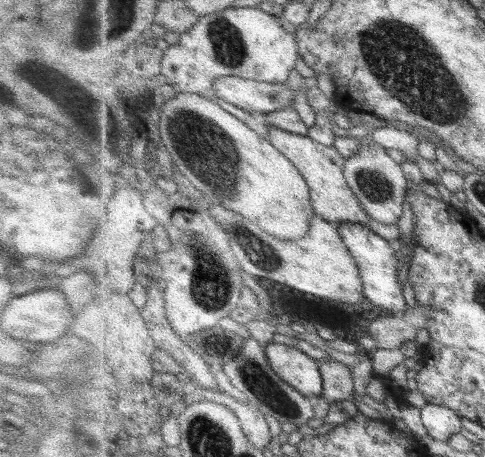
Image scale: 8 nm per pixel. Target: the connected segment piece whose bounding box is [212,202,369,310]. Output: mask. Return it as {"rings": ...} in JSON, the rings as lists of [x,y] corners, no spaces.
{"rings":[[[213,202],[212,213],[222,226],[228,226],[236,257],[239,258],[244,271],[255,278],[270,278],[286,286],[298,288],[302,292],[316,294],[328,300],[338,300],[344,304],[352,304],[362,310],[369,307],[360,263],[356,261],[355,255],[344,242],[340,227],[334,222],[317,215],[304,238],[288,240],[266,234],[260,226],[238,216],[236,212],[230,212],[227,207],[218,202]]]}

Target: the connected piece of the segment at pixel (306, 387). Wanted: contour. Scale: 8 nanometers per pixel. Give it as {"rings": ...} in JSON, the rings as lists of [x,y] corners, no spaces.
{"rings":[[[270,343],[266,347],[270,363],[278,375],[304,395],[323,396],[325,382],[320,361],[312,358],[298,346]]]}

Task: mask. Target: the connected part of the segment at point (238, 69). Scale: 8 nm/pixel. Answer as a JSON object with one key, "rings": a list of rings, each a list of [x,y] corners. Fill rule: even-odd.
{"rings":[[[230,7],[222,12],[200,17],[200,20],[186,33],[182,33],[177,45],[170,45],[162,59],[162,72],[177,93],[200,94],[218,102],[219,96],[215,82],[218,78],[240,76],[242,78],[266,81],[269,83],[288,83],[296,64],[300,60],[299,39],[294,38],[282,26],[280,19],[256,7]]]}

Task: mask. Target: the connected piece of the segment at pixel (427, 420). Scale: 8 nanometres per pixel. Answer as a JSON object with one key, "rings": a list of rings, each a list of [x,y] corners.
{"rings":[[[430,402],[422,409],[423,424],[434,440],[449,441],[462,432],[462,416],[451,408]]]}

